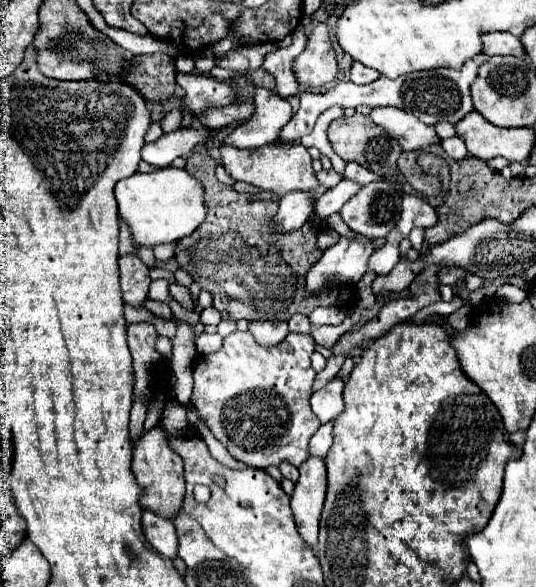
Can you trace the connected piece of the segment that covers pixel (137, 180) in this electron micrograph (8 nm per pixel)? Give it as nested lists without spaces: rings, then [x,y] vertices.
[[[173,166],[155,170],[151,174],[137,172],[119,180],[115,186],[115,196],[119,202],[119,216],[129,226],[137,246],[155,248],[157,244],[177,242],[183,236],[189,236],[205,220],[201,184],[185,170]]]

